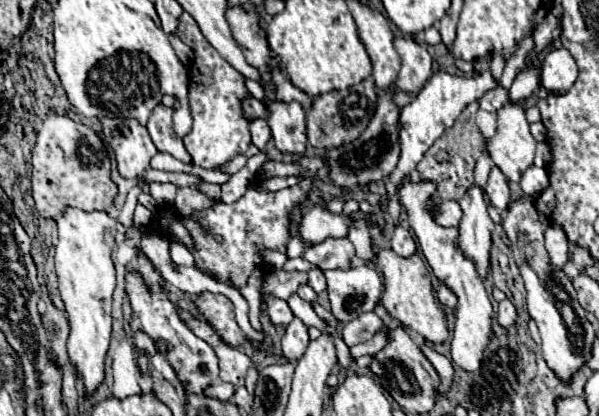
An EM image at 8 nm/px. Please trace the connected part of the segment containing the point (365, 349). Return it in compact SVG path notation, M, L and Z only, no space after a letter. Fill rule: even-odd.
M379 331L373 339L369 339L369 341L363 341L363 343L359 343L359 345L353 345L349 351L351 351L351 357L353 359L357 359L357 357L361 357L361 355L373 355L373 353L377 353L379 349L383 349L383 331Z

